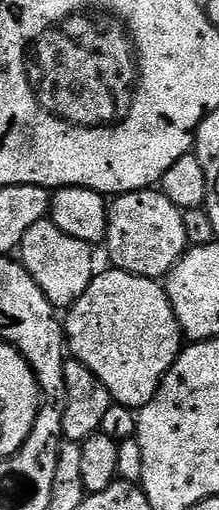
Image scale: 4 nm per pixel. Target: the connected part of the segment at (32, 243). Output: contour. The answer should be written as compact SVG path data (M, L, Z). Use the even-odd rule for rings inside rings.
M46 218L35 222L35 226L31 226L27 234L23 234L19 259L31 274L31 278L35 278L39 290L43 290L54 309L68 310L75 302L79 302L79 298L83 298L87 286L91 286L95 275L93 252L94 249L90 245L79 238L71 238L71 234L63 234L59 226L55 226L52 220Z

